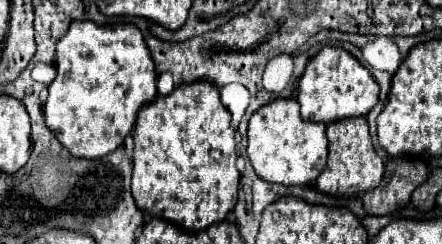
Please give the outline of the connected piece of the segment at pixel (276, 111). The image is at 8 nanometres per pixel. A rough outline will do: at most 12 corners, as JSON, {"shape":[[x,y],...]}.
{"shape":[[299,102],[261,106],[247,128],[259,178],[309,186],[327,162],[325,124]]}

